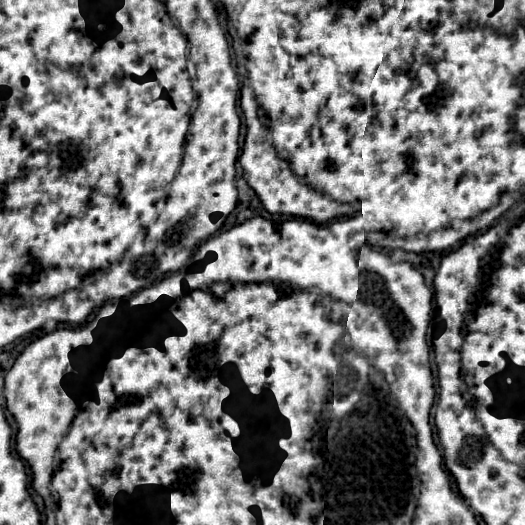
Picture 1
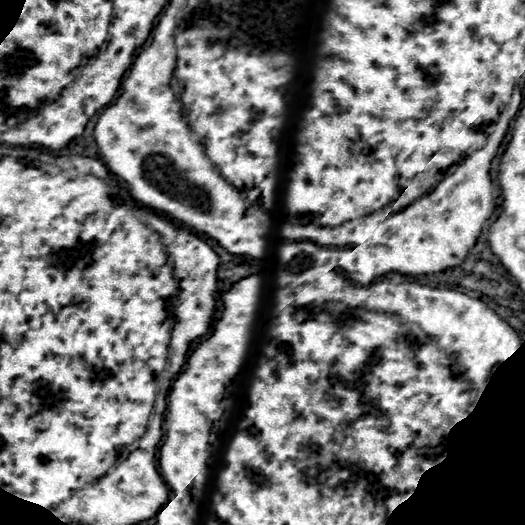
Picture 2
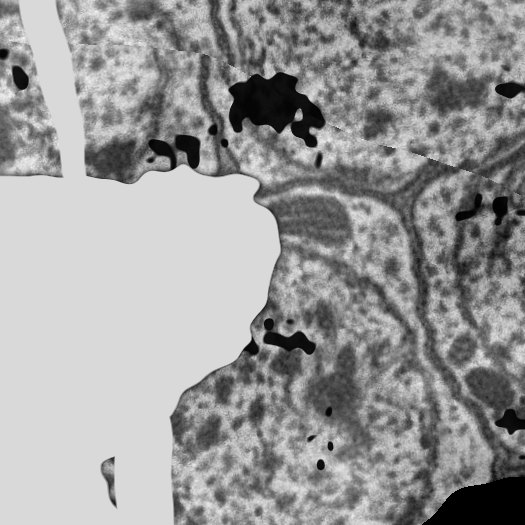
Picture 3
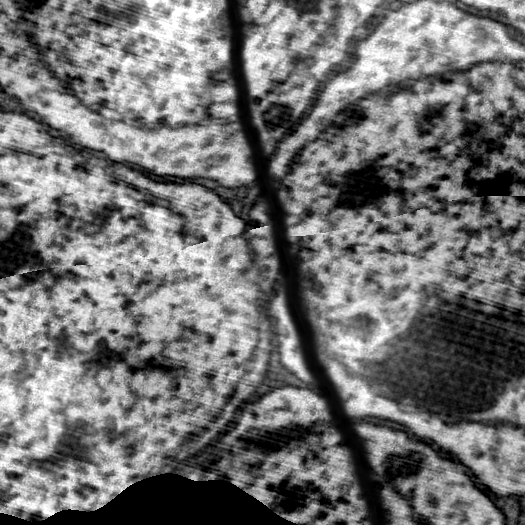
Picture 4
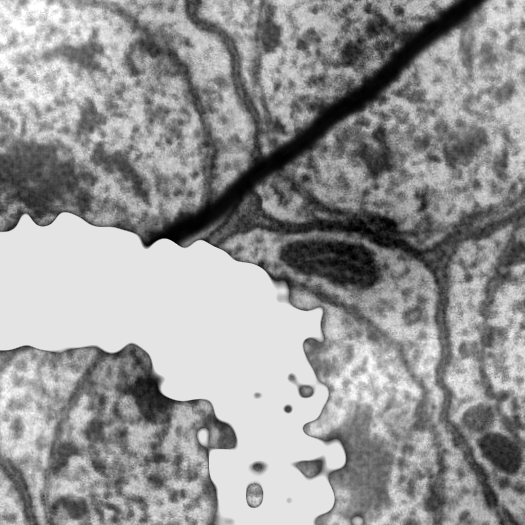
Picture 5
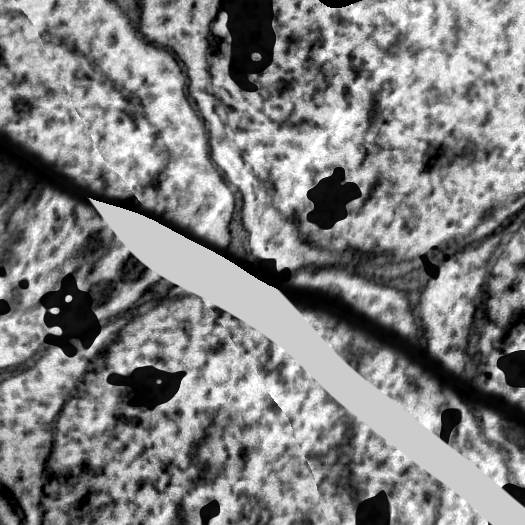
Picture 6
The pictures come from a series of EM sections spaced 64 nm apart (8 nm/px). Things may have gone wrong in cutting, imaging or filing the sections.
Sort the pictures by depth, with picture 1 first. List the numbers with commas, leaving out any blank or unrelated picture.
1, 4, 2, 5, 3, 6

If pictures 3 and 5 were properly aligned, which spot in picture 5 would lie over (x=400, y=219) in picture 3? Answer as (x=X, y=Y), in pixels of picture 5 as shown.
(x=432, y=278)

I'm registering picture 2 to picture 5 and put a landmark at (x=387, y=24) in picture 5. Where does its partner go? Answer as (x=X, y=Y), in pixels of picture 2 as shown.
(x=2, y=405)

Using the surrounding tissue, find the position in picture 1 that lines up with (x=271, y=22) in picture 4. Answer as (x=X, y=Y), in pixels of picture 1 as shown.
(x=54, y=242)

